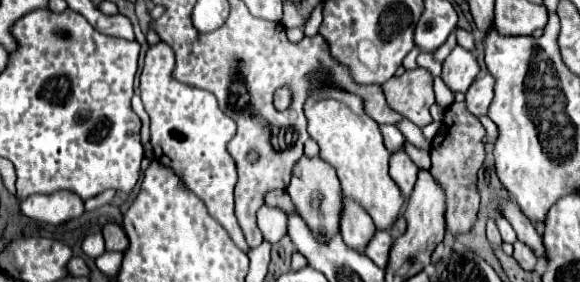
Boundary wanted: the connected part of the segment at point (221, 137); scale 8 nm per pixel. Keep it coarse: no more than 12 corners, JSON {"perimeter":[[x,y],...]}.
{"perimeter":[[148,49],[140,97],[154,157],[248,251],[234,215],[236,123]]}

